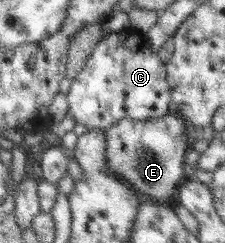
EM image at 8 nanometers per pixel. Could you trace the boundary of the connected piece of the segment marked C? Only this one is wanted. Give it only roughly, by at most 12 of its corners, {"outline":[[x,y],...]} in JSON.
{"outline":[[131,27],[71,81],[78,124],[171,112],[165,62]]}

